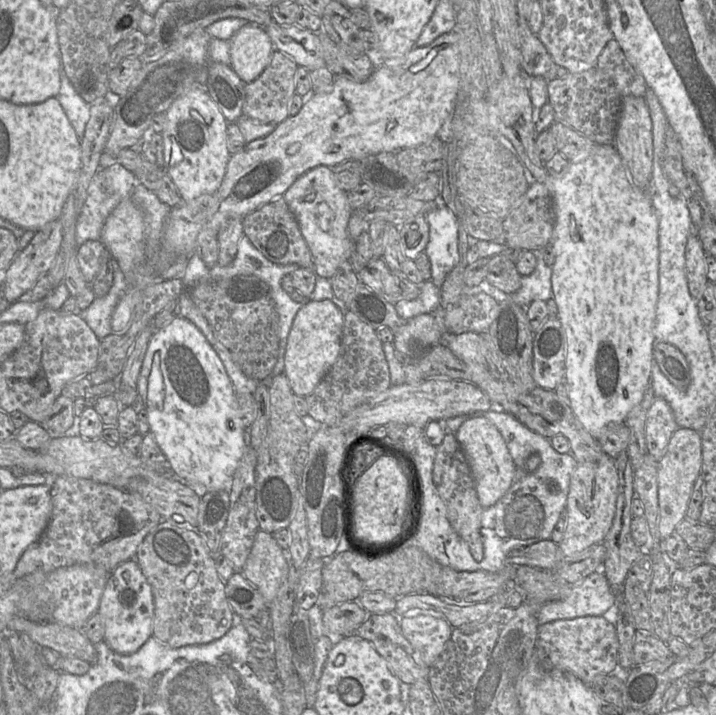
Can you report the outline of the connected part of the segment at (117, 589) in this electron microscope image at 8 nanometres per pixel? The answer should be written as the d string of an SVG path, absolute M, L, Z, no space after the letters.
M135 559L117 565L109 575L101 595L98 613L104 622L104 641L118 654L135 653L153 635L152 589Z

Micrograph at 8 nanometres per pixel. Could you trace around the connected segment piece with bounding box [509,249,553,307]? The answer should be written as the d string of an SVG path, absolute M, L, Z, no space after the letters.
M543 249L533 251L537 258L535 270L528 276L522 276L520 288L509 295L509 298L518 306L527 307L534 300L547 301L553 298L551 287L552 266L548 266L543 258Z

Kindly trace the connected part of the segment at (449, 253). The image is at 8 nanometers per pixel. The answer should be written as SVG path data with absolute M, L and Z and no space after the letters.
M441 204L425 217L429 225L425 253L431 264L430 280L440 285L459 261L458 217Z

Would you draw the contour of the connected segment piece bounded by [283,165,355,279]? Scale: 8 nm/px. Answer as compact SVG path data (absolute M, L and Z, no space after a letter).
M319 165L298 177L283 197L310 249L315 274L330 279L342 262L350 261L355 247L355 241L350 238L347 229L353 210L348 204L346 192L337 186L331 168Z

